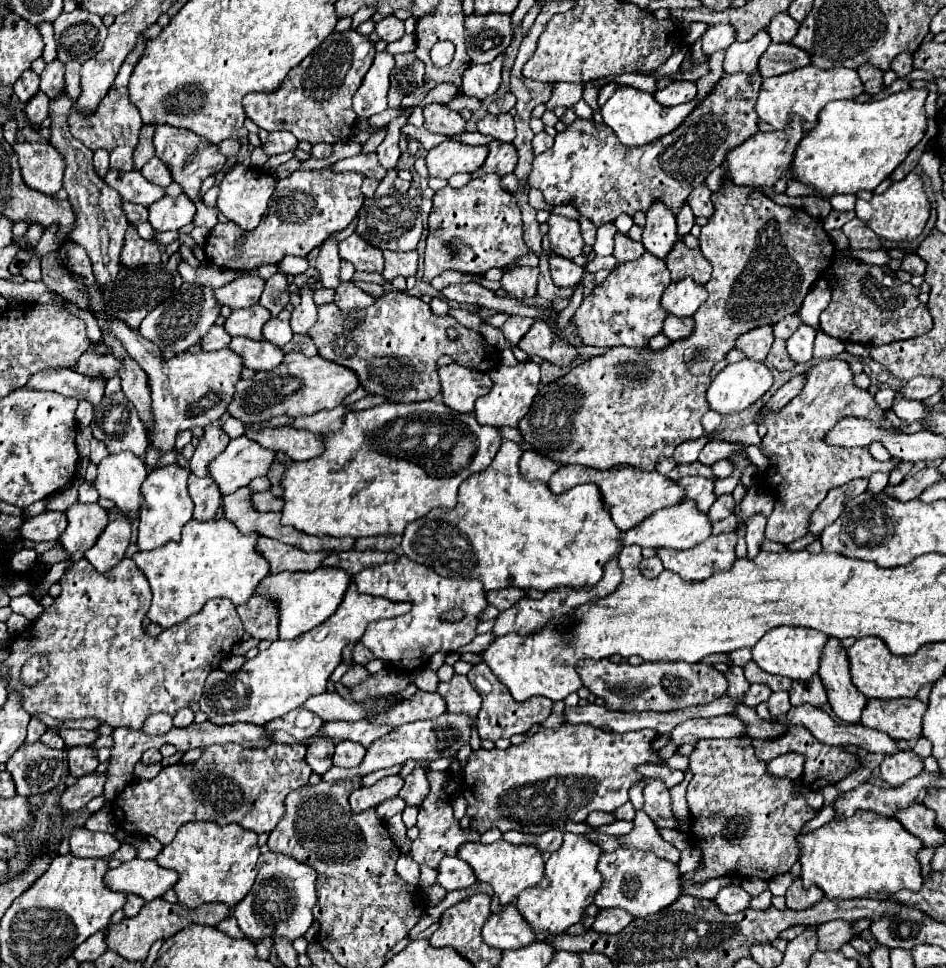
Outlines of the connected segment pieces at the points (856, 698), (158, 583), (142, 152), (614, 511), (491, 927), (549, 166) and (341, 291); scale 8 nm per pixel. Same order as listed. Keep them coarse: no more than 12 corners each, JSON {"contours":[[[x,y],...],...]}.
{"contours":[[[830,638],[818,676],[842,722],[858,724],[868,698],[850,680],[848,656]],[[190,520],[132,560],[166,630],[210,598],[244,604],[270,568],[258,534]],[[154,124],[140,130],[134,168],[140,170],[154,156]],[[560,466],[554,494],[594,482],[622,532],[684,498],[682,486],[632,466]],[[516,906],[484,922],[482,940],[500,950],[532,944],[534,932]],[[726,74],[636,148],[576,118],[530,186],[596,228],[690,190],[758,132],[760,74]],[[352,282],[336,288],[334,304],[342,312],[368,308],[374,298]]]}

